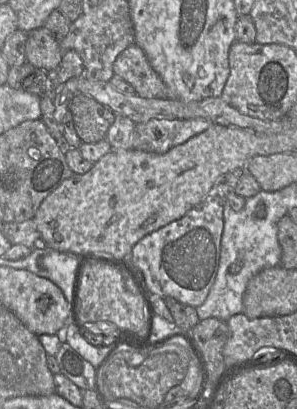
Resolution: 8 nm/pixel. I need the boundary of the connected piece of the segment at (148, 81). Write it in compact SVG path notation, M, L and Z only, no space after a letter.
M135 43L117 56L113 73L130 84L142 98L168 98L164 82L152 68L144 51Z

